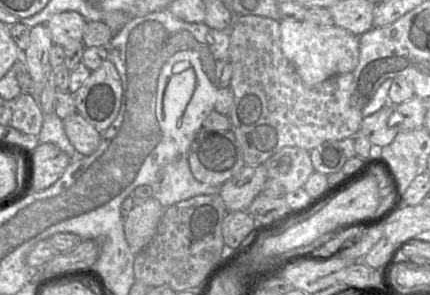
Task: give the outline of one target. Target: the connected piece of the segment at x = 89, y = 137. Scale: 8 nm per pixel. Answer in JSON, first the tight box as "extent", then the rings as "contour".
{"extent":[63,112,102,155],"contour":[[[78,112],[63,119],[65,132],[74,148],[83,155],[91,155],[99,146],[102,133]]]}

